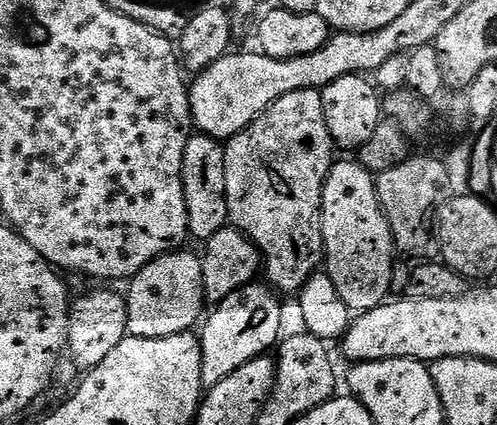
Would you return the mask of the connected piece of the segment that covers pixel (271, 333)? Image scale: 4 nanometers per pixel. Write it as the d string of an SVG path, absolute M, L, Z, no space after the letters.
M253 283L243 285L225 300L215 306L212 314L207 314L203 322L204 333L199 334L202 347L202 379L205 386L222 383L226 375L234 375L238 367L250 363L255 357L265 356L268 348L281 340L280 324L284 313L280 310L281 298L267 284Z

